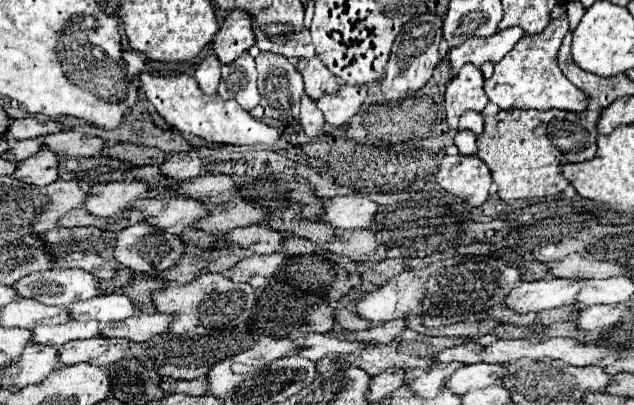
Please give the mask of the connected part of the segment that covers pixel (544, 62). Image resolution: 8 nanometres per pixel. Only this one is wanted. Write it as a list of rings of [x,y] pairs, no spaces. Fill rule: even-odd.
[[[552,19],[548,27],[538,35],[528,35],[520,39],[514,49],[494,67],[494,75],[484,83],[484,91],[492,103],[502,109],[562,109],[562,111],[584,111],[588,107],[588,97],[572,85],[558,67],[556,55],[568,33],[568,19]]]

